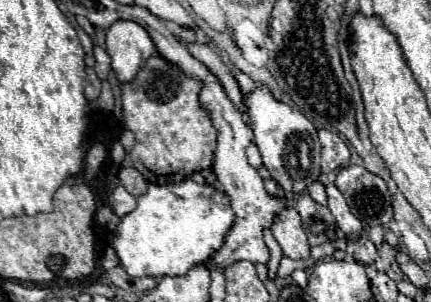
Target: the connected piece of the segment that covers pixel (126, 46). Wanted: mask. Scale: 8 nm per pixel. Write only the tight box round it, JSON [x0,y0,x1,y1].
[106,21,156,83]

